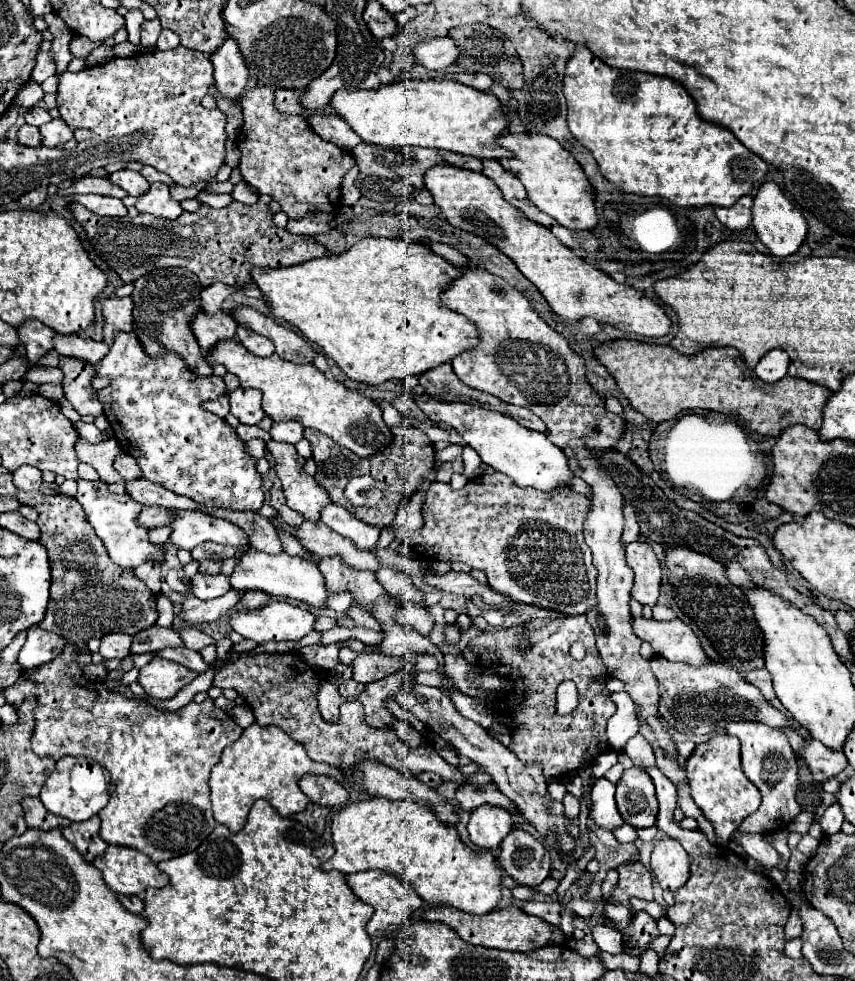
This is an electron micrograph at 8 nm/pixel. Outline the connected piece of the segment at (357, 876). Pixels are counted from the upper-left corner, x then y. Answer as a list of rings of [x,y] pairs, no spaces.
[[[361,871],[347,875],[347,885],[351,891],[365,903],[369,903],[375,913],[371,921],[367,923],[367,933],[371,937],[389,937],[400,925],[409,920],[412,913],[421,907],[421,897],[411,889],[405,881],[399,881],[397,877],[385,873],[385,871]]]

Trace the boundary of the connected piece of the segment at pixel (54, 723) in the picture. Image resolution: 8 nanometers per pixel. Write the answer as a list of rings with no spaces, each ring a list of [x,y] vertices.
[[[67,645],[67,649],[63,649],[55,661],[41,665],[37,671],[21,673],[17,683],[3,691],[9,705],[15,707],[21,705],[25,697],[37,699],[35,731],[31,737],[33,751],[55,761],[65,755],[87,755],[111,773],[109,803],[99,811],[101,837],[109,845],[137,849],[155,863],[195,851],[217,825],[211,815],[209,773],[213,765],[219,763],[223,747],[237,741],[243,729],[223,709],[217,709],[213,699],[189,703],[175,713],[161,713],[139,699],[127,699],[119,693],[113,693],[101,681],[91,683],[83,677],[81,669],[89,661],[89,651],[77,655],[73,645]]]

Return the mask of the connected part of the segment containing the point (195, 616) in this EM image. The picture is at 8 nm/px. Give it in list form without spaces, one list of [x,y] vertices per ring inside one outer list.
[[[229,591],[217,599],[209,599],[209,601],[201,601],[193,595],[187,595],[187,601],[181,605],[181,611],[179,611],[179,619],[183,623],[203,623],[203,621],[215,621],[219,617],[223,617],[243,595],[245,591]]]

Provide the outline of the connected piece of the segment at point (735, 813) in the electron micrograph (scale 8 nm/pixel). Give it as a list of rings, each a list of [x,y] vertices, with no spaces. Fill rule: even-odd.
[[[715,735],[709,741],[695,747],[693,755],[685,765],[691,797],[697,807],[705,813],[705,817],[715,827],[719,839],[729,841],[731,833],[743,823],[745,817],[755,813],[761,805],[761,793],[747,781],[741,761],[739,761],[739,739],[731,735]]]

